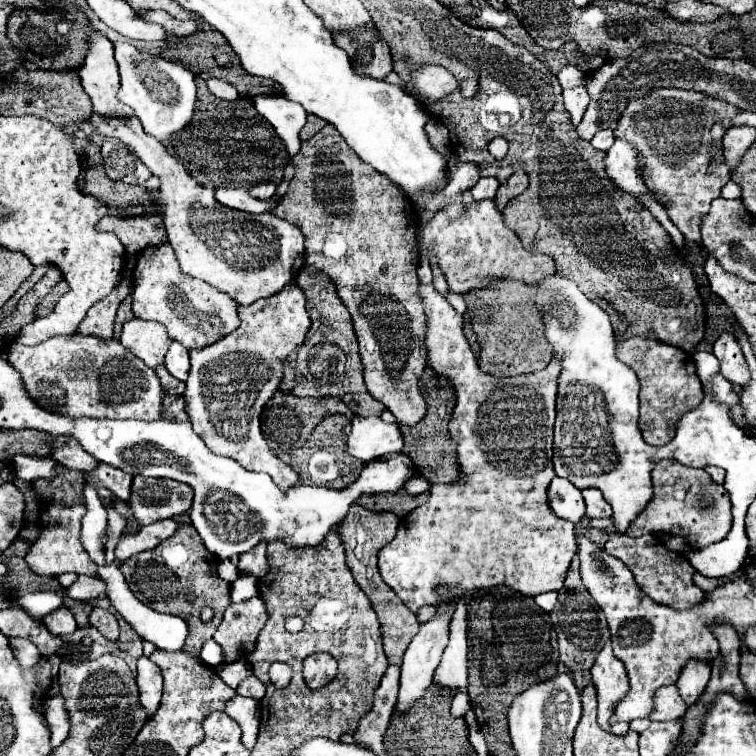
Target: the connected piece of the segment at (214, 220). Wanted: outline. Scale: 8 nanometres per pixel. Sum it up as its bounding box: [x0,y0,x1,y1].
[88,113,304,305]

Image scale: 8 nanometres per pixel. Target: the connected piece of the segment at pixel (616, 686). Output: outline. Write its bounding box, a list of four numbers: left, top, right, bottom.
[592,643,630,735]

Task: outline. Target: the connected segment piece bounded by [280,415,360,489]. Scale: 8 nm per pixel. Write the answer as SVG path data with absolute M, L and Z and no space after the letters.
M328 415L314 429L314 433L310 435L310 439L302 449L288 451L280 455L280 459L300 475L298 483L302 485L320 485L336 489L336 479L338 479L338 489L346 489L356 481L360 473L360 461L356 461L354 457L350 457L350 453L346 453L348 433L350 433L350 421L344 415Z

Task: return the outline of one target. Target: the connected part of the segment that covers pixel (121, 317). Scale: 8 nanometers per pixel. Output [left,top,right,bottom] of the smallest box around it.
[114,295,134,339]

